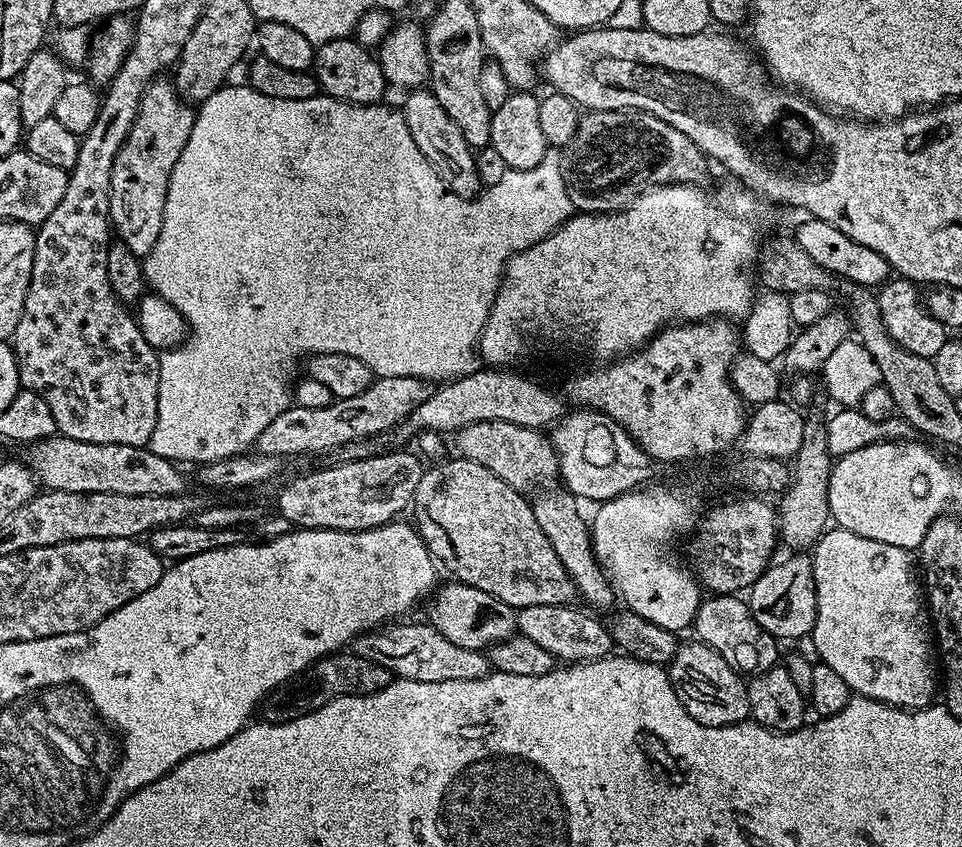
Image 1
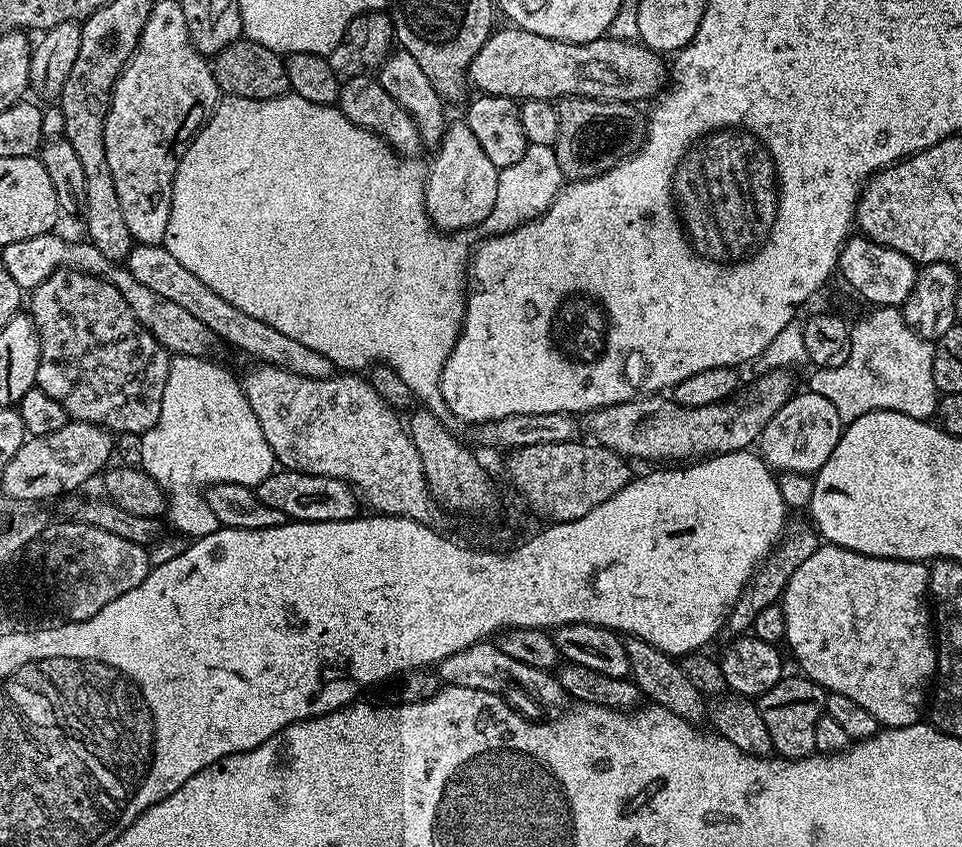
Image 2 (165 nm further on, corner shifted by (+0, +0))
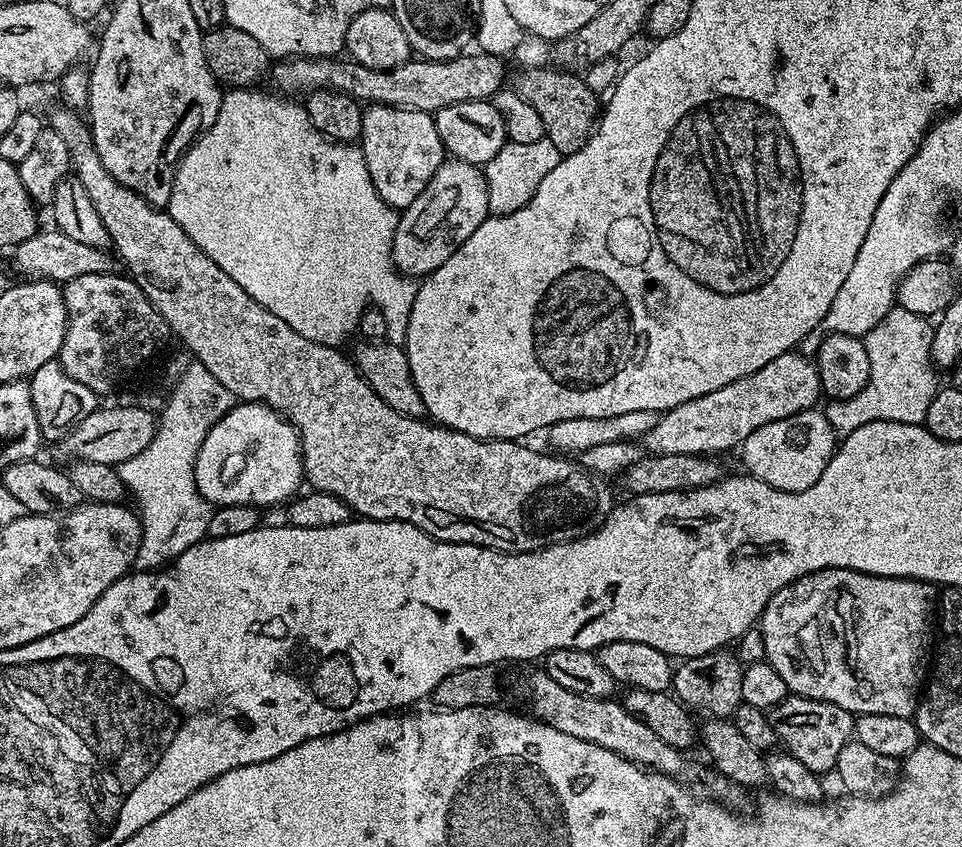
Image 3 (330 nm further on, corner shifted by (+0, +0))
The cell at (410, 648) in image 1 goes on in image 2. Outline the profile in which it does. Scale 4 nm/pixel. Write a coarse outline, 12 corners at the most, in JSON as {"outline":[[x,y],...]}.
{"outline":[[466,646],[438,665],[448,686],[499,693],[508,683],[548,708],[566,693],[549,669]]}

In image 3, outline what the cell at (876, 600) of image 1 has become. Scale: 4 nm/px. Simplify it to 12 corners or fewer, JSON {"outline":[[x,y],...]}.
{"outline":[[823,568],[758,627],[789,693],[915,717],[938,588]]}

